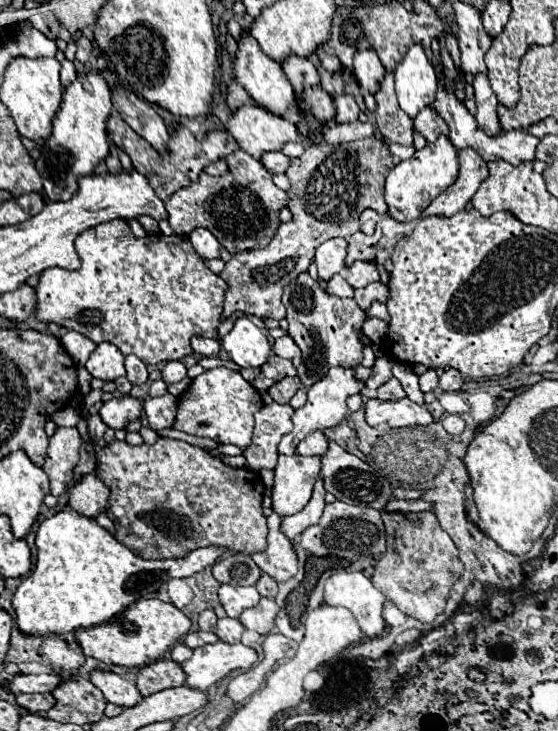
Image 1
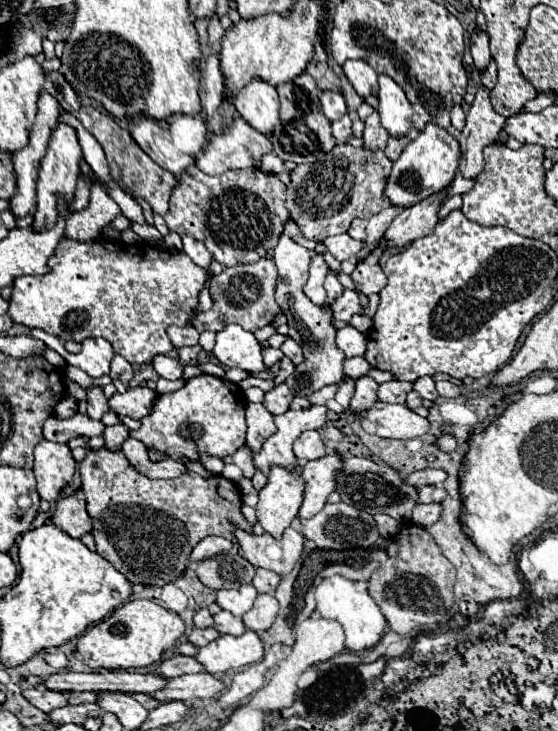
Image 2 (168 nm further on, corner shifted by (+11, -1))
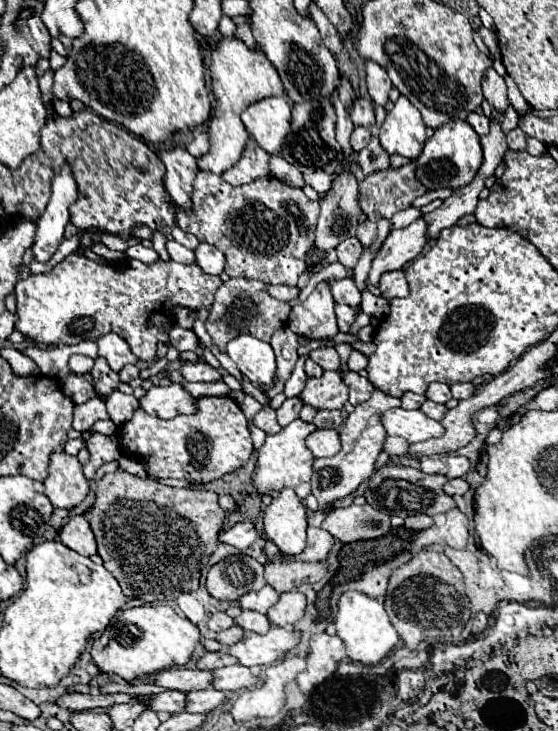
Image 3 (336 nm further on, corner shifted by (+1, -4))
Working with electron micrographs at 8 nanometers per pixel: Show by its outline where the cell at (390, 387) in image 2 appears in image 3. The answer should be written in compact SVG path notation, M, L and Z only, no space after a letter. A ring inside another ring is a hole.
M406 393L402 397L402 409L420 409L420 405L426 401L426 395L416 395L416 393Z

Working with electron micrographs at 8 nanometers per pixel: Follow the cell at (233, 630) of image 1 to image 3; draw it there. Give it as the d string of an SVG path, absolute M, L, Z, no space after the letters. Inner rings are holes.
M242 611L238 619L234 619L244 631L256 631L256 633L266 633L270 629L270 621L266 615L258 611Z

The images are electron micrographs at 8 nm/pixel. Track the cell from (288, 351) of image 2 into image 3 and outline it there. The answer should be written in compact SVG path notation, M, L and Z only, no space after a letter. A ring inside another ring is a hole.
M318 347L310 353L310 359L314 359L326 371L338 371L340 369L340 357L338 357L334 347Z

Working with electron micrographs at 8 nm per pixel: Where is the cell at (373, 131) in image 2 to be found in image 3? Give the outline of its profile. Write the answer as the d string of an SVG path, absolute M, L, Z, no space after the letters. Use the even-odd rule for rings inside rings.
M372 137L372 141L368 143L368 147L358 153L358 163L360 163L360 169L362 169L364 175L372 175L374 171L388 169L390 157L388 157L388 153L380 147L378 137Z

